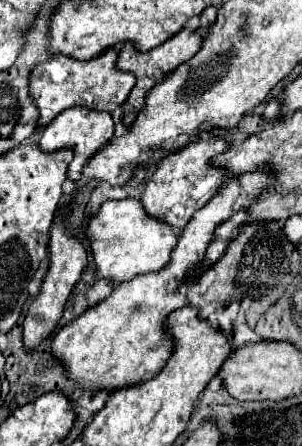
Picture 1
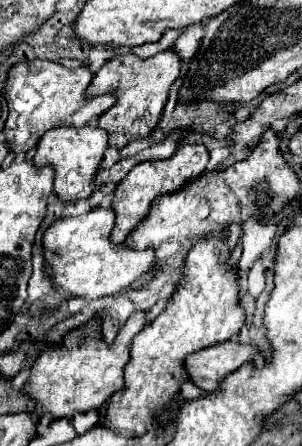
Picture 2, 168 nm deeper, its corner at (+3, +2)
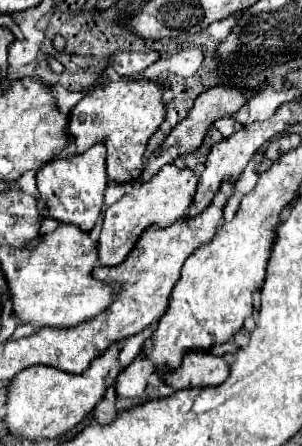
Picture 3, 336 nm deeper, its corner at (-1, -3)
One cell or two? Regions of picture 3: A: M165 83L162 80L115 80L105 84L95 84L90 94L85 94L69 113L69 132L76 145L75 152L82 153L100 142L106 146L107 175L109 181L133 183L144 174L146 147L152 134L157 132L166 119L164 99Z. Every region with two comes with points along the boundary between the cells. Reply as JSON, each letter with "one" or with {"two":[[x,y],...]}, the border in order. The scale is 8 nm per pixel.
{"A":"one"}

